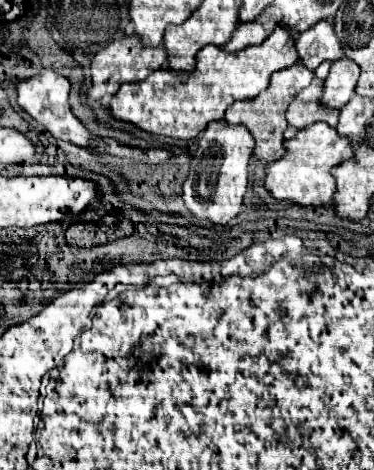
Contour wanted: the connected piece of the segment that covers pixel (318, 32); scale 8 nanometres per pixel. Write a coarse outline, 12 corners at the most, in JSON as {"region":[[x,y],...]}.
{"region":[[329,21],[297,37],[301,63],[315,71],[343,57]]}

